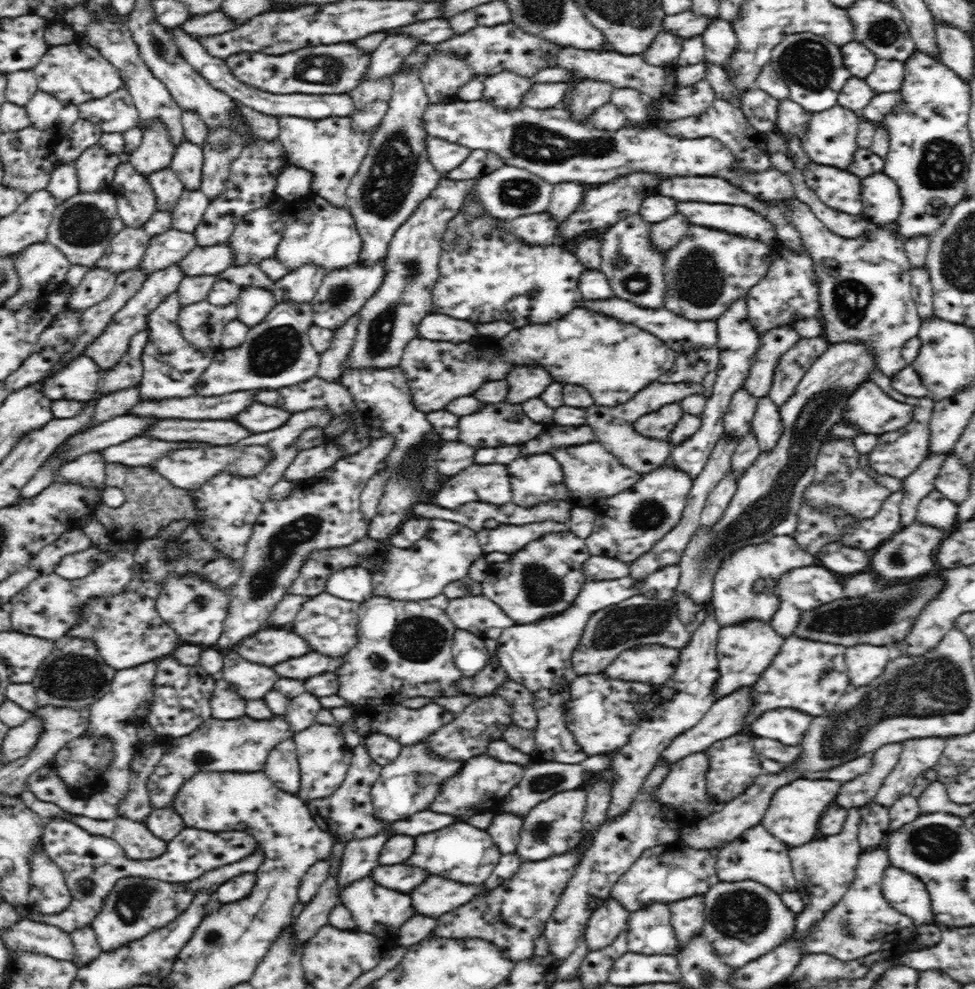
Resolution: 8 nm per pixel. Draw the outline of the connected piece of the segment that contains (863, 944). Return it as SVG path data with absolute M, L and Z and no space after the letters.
M885 843L867 851L863 850L858 859L855 879L848 890L824 913L822 920L805 934L801 942L805 954L828 954L838 961L851 963L865 955L875 955L880 946L889 939L905 940L916 930L912 919L891 907L882 894L881 880L884 870L891 866Z

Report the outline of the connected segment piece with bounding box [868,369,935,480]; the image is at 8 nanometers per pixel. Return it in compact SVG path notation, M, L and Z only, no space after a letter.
M872 369L871 371L870 376L868 376L870 383L876 384L886 394L889 394L898 402L903 402L904 404L909 404L914 407L912 420L905 427L877 435L877 445L871 450L869 455L869 464L874 471L904 480L919 467L919 464L924 459L927 458L930 438L929 422L932 418L935 401L927 396L922 398L904 396L892 388L890 377L884 376L883 372L879 369Z

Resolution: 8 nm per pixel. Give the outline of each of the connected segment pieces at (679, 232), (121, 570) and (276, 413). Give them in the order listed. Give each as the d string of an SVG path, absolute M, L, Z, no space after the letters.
M679 211L659 223L651 223L652 247L660 253L671 250L684 238L691 222Z
M122 548L114 552L113 557L108 558L102 566L92 571L92 574L79 579L68 580L54 572L30 581L22 592L18 592L10 600L12 630L32 634L50 642L62 638L68 630L72 630L72 626L76 626L84 604L88 604L92 598L110 598L125 590L125 586L132 580L137 570L137 561L133 555L135 550L136 548L134 550Z
M254 401L248 408L244 408L244 412L234 416L234 421L254 434L270 432L276 430L278 426L284 426L290 415L290 412L282 408L266 406Z

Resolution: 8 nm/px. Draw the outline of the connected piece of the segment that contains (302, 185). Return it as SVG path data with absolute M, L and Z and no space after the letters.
M290 164L279 174L275 194L286 201L296 201L311 192L311 182L309 170Z

